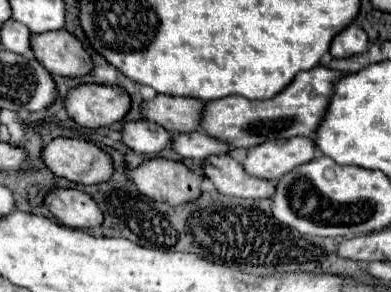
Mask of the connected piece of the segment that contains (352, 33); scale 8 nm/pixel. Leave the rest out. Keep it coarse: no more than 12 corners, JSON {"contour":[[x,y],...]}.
{"contour":[[355,24],[331,42],[333,58],[367,50],[367,32]]}

